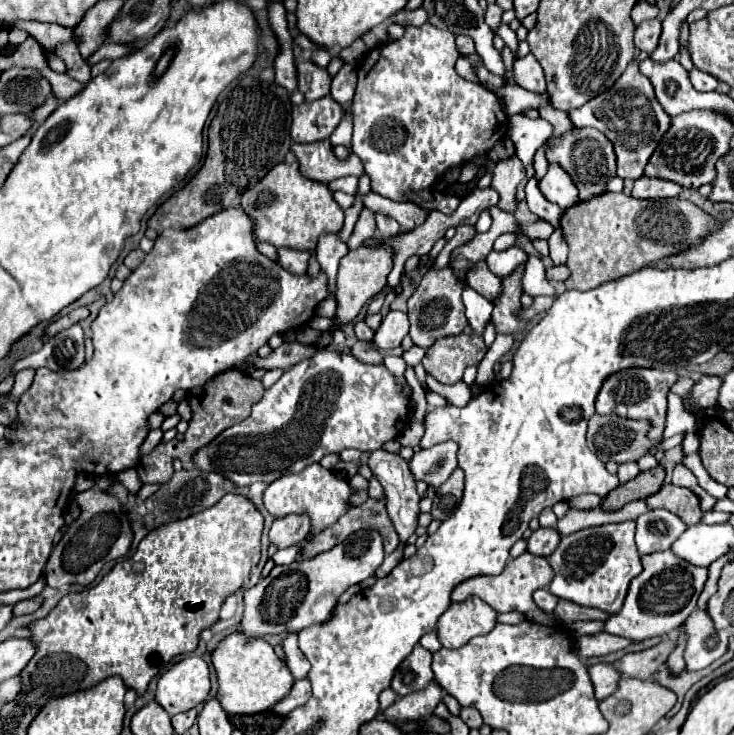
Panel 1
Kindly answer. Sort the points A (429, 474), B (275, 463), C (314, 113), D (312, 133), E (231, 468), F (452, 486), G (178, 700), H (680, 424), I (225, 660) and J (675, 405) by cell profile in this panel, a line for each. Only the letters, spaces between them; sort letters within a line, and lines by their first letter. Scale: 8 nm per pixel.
A
B E
C D
F
G
H J
I

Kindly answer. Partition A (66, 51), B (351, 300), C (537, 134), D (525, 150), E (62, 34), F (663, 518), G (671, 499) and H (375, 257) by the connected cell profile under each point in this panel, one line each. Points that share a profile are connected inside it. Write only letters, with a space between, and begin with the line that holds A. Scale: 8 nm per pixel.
A
B H
C D
E
F
G

